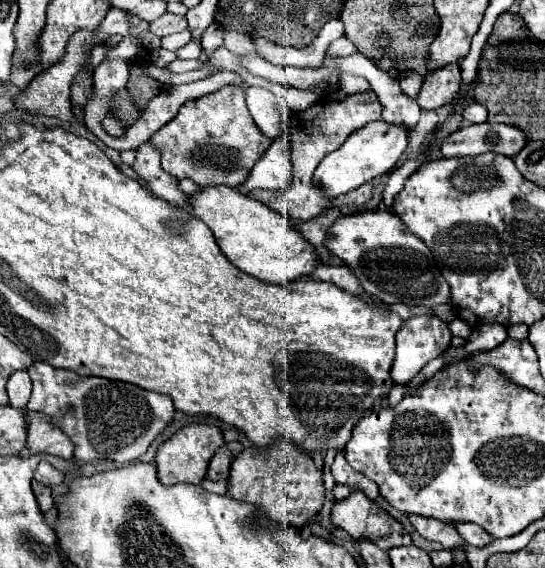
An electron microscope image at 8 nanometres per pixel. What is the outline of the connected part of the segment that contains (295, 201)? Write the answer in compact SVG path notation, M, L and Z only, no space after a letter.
M367 91L363 95L351 95L341 101L317 101L311 107L307 107L305 111L295 111L295 113L289 113L285 117L285 131L283 131L285 139L289 141L289 155L291 155L291 163L293 163L293 175L291 175L289 189L258 189L253 193L250 192L249 197L261 201L269 209L273 209L285 217L309 221L309 219L315 219L315 217L327 213L333 203L331 197L323 197L323 193L319 193L319 189L315 189L313 171L317 169L319 161L327 153L335 151L339 145L343 145L343 141L355 129L367 125L369 121L381 119L381 103L373 91Z

